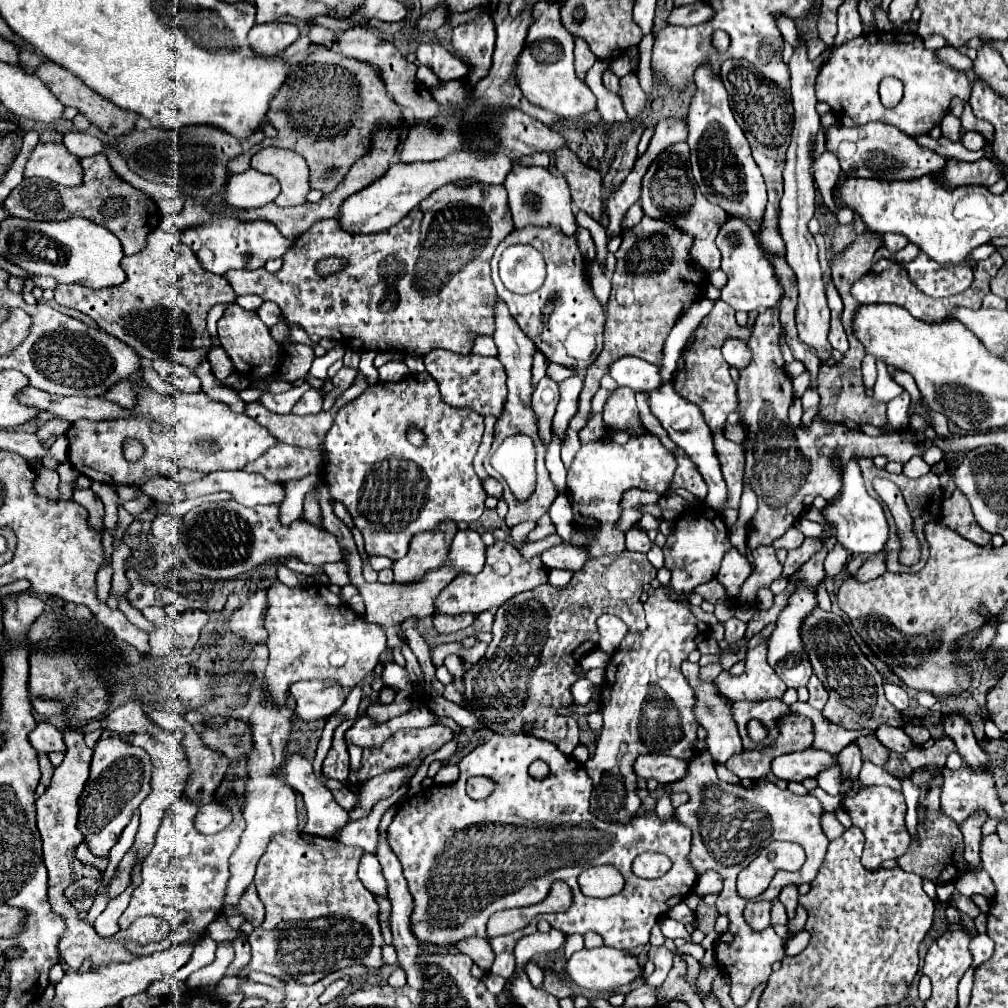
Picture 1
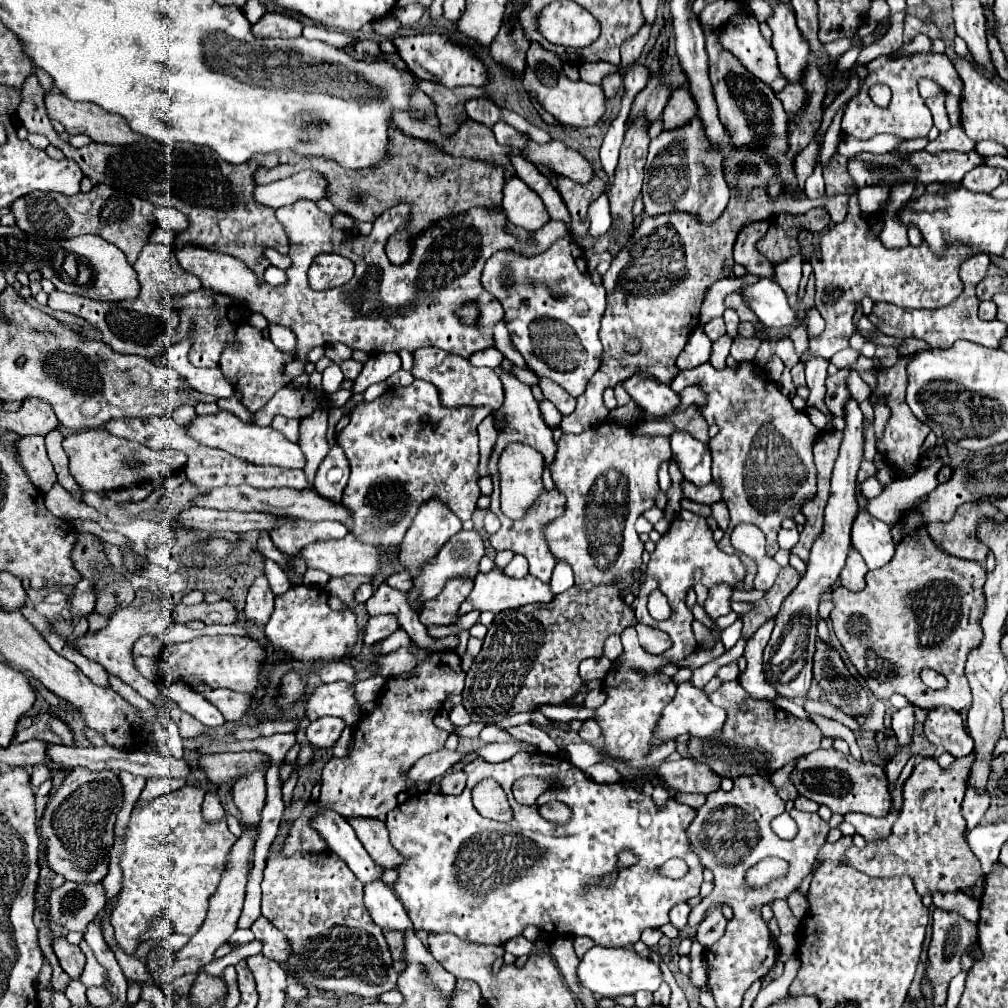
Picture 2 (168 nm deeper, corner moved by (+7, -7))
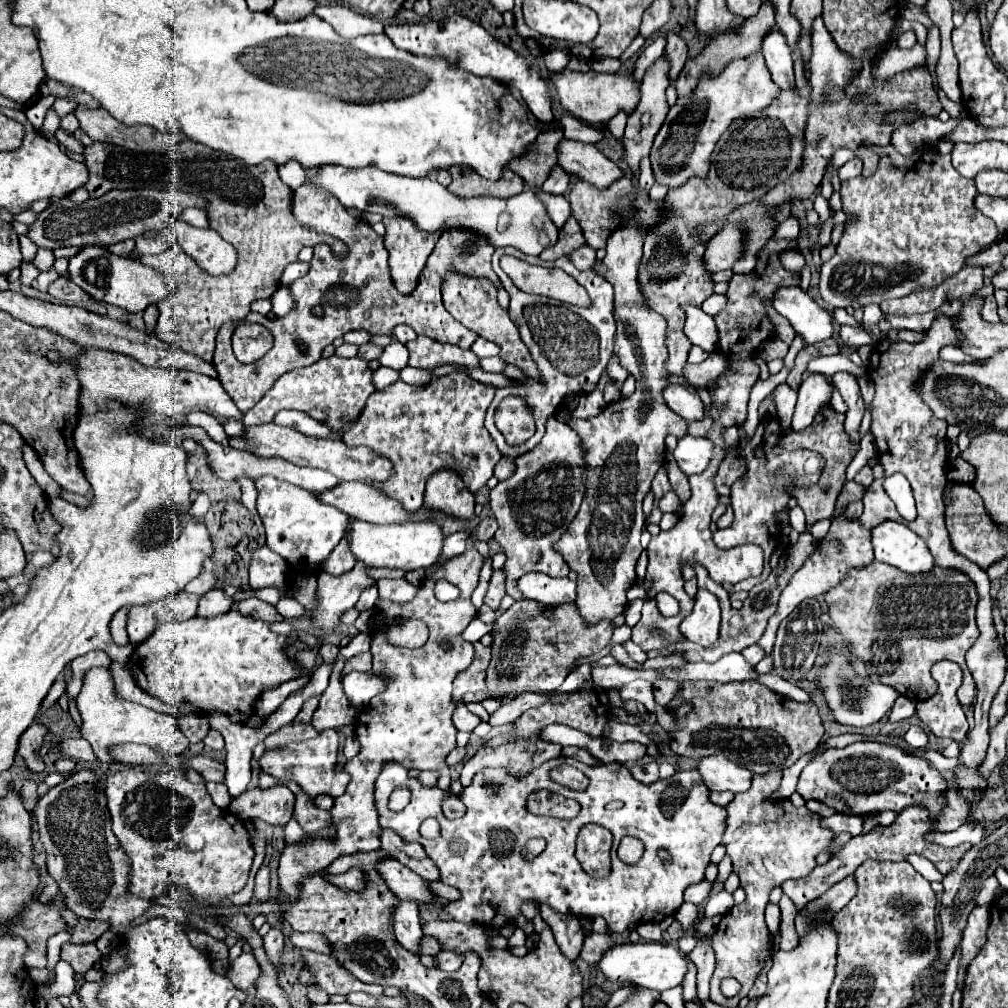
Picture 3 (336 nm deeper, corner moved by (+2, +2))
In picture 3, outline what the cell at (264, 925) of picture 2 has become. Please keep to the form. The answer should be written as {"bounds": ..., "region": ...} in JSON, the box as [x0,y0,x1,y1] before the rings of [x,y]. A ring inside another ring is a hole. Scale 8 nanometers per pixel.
{"bounds":[302,951,382,995],"region":[[[302,951],[304,953],[304,965],[316,975],[316,983],[330,995],[348,995],[352,991],[364,991],[372,995],[382,995],[380,985],[366,985],[360,979],[354,979],[350,971],[346,971],[338,959],[320,955],[314,951]]]}

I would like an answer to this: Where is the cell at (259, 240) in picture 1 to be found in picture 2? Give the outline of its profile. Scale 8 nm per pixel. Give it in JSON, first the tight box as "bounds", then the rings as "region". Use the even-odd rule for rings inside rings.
{"bounds":[265,248,291,268],"region":[[[265,248],[265,258],[267,258],[273,266],[277,266],[277,268],[289,268],[289,266],[291,266],[289,256],[279,254],[279,252],[273,250],[273,248]]]}

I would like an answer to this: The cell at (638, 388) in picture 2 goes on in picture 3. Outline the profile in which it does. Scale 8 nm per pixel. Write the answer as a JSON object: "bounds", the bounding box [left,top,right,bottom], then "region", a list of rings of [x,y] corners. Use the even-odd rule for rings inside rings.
{"bounds":[664,385,706,421],"region":[[[670,385],[664,389],[664,399],[668,407],[686,421],[700,421],[706,415],[706,407],[694,387]]]}

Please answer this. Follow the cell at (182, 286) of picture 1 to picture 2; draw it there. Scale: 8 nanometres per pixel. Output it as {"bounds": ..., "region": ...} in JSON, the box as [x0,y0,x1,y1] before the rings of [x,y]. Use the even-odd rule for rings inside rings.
{"bounds":[47,244,201,358],"region":[[[145,244],[143,252],[139,254],[137,262],[133,264],[137,278],[139,278],[139,296],[133,300],[121,302],[103,302],[103,300],[89,300],[79,294],[67,294],[61,290],[53,290],[49,294],[47,306],[53,310],[71,312],[75,316],[85,318],[97,330],[101,330],[103,342],[111,346],[119,354],[137,354],[143,358],[157,358],[169,352],[169,340],[177,330],[177,312],[169,306],[169,302],[177,296],[189,294],[193,290],[201,290],[201,280],[191,272],[185,272],[169,246],[161,244]]]}

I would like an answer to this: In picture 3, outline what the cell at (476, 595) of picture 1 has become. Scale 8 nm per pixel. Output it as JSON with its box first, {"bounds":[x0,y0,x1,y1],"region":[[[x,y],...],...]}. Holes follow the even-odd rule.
{"bounds":[518,573,576,605],"region":[[[528,573],[518,581],[518,589],[524,597],[540,603],[564,605],[576,601],[576,581],[570,581],[568,577],[554,579],[544,573]]]}

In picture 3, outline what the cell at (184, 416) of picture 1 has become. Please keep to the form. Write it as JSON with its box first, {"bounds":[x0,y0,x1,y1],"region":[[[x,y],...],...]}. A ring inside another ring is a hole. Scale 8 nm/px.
{"bounds":[230,423,394,483],"region":[[[266,423],[258,427],[246,427],[242,439],[230,439],[230,445],[236,449],[250,451],[258,457],[280,457],[294,465],[304,467],[318,467],[334,473],[340,481],[376,481],[384,483],[394,473],[392,463],[384,457],[372,451],[370,447],[348,447],[344,441],[334,439],[318,439],[318,437],[306,437],[290,427],[278,427],[276,423]]]}

